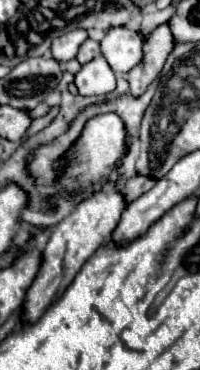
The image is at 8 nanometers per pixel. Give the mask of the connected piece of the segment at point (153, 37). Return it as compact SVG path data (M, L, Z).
M160 24L158 28L152 30L150 36L144 38L144 46L142 46L144 58L128 72L130 92L134 96L140 96L150 86L150 82L158 78L174 46L176 46L176 40L170 32L170 24Z

